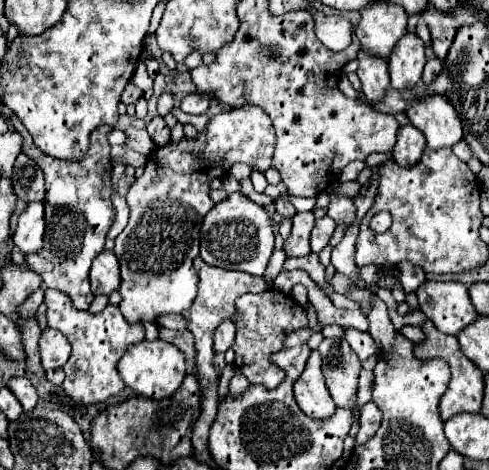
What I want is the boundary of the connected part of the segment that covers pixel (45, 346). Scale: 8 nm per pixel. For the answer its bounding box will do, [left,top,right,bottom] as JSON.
[39,329,71,369]

